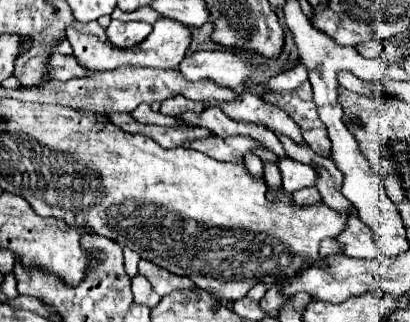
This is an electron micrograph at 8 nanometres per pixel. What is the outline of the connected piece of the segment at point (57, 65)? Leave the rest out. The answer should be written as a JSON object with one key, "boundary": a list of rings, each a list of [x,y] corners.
{"boundary":[[[54,53],[50,57],[52,61],[48,61],[48,73],[52,79],[58,81],[68,81],[68,79],[76,79],[76,77],[88,77],[90,73],[76,61],[74,55],[60,55]]]}

